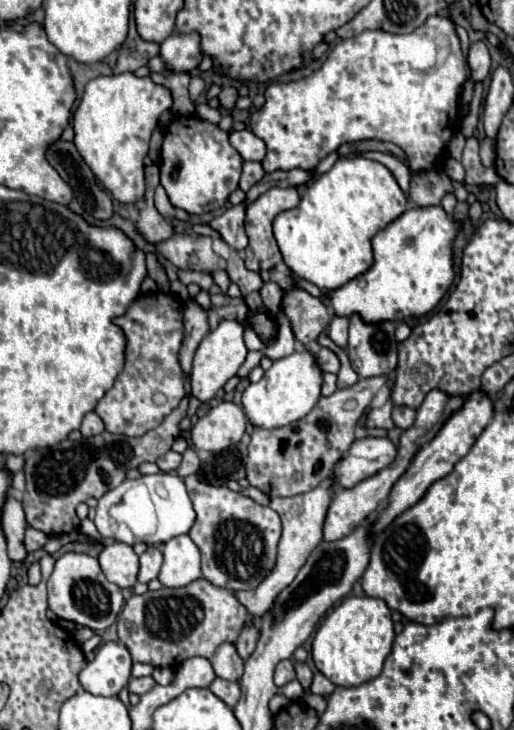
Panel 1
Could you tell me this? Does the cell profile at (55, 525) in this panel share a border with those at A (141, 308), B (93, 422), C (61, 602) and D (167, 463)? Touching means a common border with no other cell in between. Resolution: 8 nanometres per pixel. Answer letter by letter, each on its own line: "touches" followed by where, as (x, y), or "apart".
A: touches (151, 429)
B: touches (93, 435)
C: apart
D: touches (162, 454)

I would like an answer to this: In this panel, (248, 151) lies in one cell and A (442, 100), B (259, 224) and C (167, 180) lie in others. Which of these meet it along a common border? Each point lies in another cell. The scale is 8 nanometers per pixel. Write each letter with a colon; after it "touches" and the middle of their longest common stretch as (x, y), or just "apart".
A: touches (260, 139)
B: apart
C: touches (234, 147)

